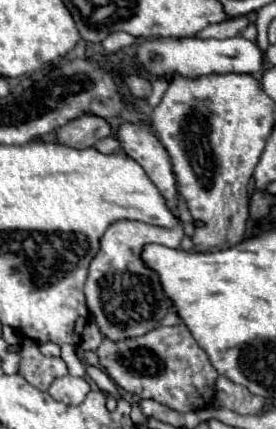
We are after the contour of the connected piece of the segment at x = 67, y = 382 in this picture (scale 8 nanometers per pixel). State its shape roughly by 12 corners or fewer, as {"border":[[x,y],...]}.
{"border":[[70,374],[54,380],[48,394],[54,400],[82,404],[90,392],[84,378]]}

